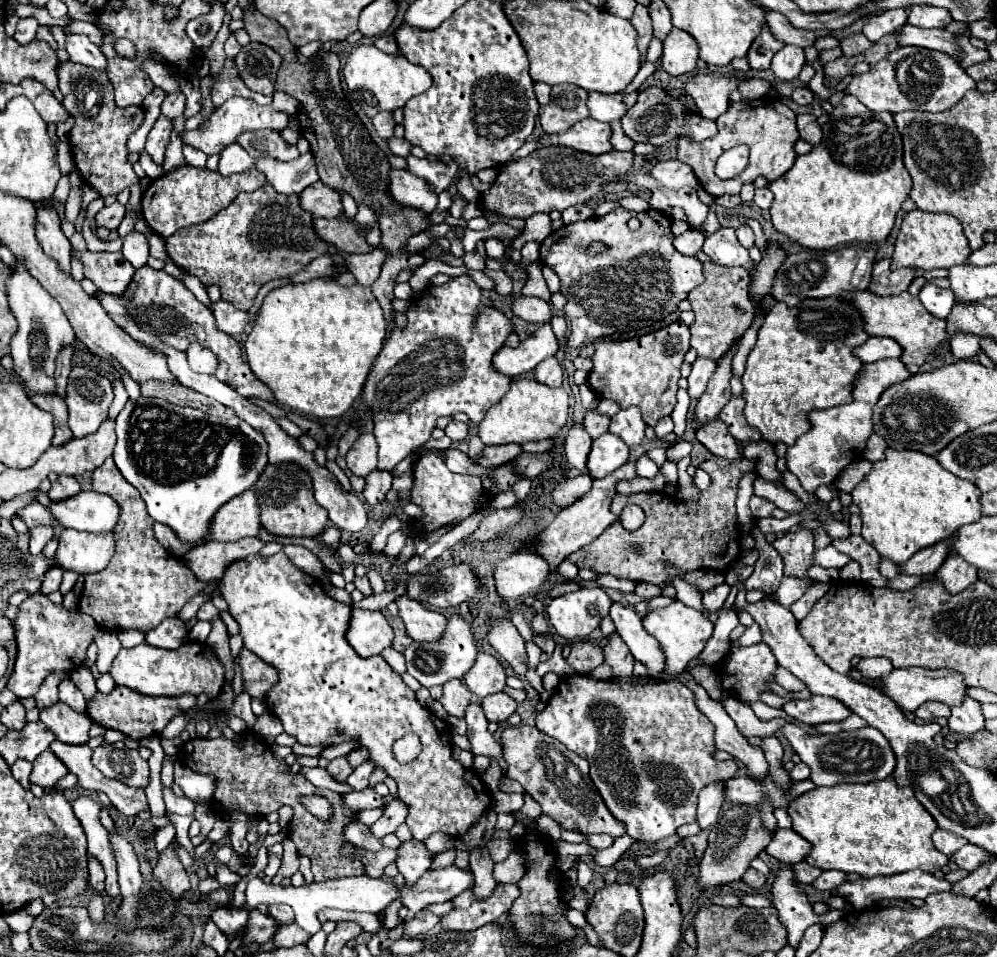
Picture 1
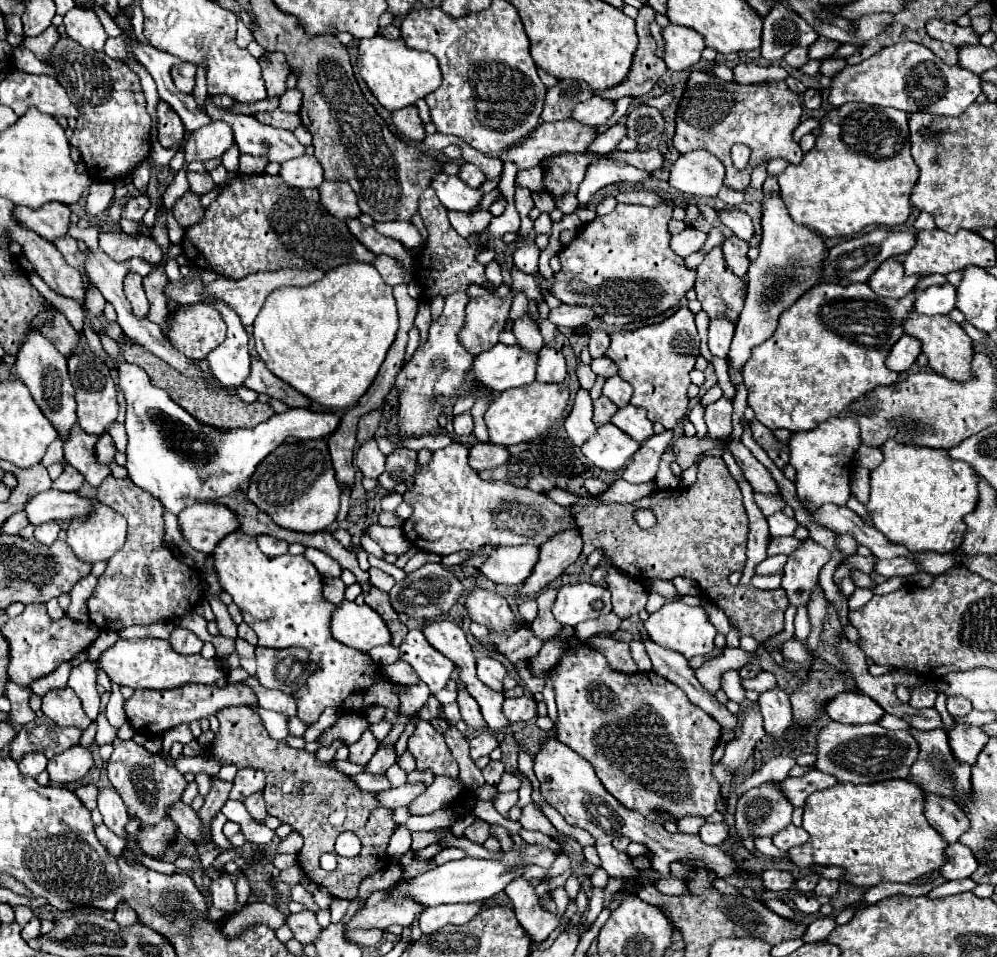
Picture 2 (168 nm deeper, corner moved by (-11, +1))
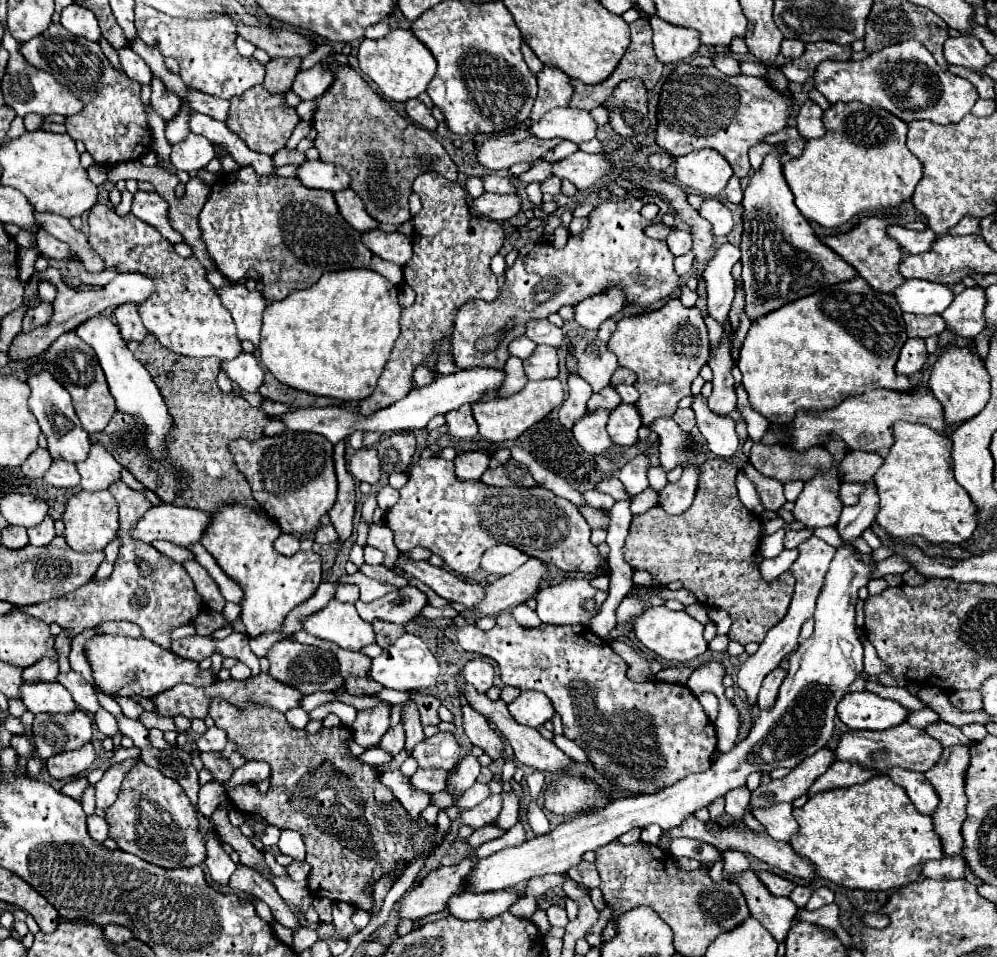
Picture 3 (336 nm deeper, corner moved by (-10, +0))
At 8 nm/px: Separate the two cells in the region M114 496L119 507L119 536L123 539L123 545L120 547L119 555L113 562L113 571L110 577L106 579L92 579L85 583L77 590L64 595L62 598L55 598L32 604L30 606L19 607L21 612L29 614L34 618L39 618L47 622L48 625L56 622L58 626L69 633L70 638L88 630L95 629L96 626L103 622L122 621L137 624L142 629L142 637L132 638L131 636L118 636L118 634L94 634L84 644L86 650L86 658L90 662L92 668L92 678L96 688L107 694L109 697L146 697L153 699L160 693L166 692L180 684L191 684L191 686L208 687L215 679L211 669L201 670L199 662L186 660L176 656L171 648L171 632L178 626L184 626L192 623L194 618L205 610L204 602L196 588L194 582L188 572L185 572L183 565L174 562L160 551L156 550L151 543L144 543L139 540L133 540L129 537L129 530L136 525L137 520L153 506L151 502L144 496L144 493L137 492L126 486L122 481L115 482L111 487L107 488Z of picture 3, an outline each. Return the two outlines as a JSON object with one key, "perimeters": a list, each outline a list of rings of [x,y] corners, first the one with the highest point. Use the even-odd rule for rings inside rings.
{"perimeters":[[[[122,481],[115,482],[107,489],[118,502],[118,534],[123,539],[119,555],[113,562],[110,577],[100,580],[92,579],[62,598],[18,609],[47,622],[48,625],[56,622],[62,630],[69,633],[70,638],[80,634],[83,630],[95,629],[103,622],[126,620],[126,622],[140,626],[143,638],[152,640],[161,648],[170,649],[172,630],[192,623],[206,607],[183,565],[161,554],[151,543],[144,543],[129,537],[129,530],[153,506],[144,493],[133,490]]],[[[94,634],[84,644],[86,658],[92,668],[96,688],[109,697],[146,697],[153,699],[180,684],[208,687],[215,679],[211,669],[201,670],[199,662],[176,656],[169,649],[161,648],[152,640],[118,636],[118,634]]]]}

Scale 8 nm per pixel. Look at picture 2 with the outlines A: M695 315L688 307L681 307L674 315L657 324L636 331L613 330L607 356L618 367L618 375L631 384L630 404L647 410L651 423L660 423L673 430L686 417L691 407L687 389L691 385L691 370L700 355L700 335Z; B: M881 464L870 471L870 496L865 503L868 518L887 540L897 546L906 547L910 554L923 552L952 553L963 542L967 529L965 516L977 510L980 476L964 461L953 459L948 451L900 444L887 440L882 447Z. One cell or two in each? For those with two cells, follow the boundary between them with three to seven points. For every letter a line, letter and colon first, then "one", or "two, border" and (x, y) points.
A: one
B: one

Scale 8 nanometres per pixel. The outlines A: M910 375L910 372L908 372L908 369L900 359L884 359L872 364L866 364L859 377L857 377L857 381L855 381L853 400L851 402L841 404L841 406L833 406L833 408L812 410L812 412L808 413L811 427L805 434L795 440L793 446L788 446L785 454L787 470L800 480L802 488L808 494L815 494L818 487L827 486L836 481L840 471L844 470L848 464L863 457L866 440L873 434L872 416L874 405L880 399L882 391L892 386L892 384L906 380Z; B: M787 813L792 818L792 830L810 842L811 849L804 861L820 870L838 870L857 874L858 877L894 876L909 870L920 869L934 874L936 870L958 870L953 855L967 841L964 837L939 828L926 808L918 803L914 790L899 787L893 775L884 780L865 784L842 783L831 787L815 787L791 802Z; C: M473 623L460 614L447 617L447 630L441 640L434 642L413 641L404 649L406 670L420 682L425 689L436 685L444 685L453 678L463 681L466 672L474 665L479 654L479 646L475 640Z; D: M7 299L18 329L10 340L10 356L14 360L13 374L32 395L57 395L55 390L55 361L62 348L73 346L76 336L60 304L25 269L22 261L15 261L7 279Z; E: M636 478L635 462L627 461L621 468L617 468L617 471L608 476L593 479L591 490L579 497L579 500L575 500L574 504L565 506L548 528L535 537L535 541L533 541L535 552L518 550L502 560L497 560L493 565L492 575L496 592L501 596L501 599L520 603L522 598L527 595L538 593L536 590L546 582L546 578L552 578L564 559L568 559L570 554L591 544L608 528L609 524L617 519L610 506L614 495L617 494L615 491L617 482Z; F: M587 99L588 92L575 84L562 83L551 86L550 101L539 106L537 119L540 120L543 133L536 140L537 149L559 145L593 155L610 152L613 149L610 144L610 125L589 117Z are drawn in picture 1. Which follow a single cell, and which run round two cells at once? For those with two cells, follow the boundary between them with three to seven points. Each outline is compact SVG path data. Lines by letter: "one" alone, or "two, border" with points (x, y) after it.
A: one
B: two, border (938, 828), (931, 834), (931, 839), (933, 845), (948, 858), (947, 867)
C: one
D: one
E: two, border (534, 552), (545, 561), (552, 574)
F: two, border (588, 117), (583, 117), (563, 131), (543, 133)

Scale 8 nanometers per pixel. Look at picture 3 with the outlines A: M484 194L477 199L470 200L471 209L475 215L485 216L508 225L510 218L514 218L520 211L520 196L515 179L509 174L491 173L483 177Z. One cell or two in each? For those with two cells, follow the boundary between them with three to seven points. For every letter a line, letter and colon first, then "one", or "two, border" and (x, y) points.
A: two, border (484, 191), (500, 193), (515, 195)

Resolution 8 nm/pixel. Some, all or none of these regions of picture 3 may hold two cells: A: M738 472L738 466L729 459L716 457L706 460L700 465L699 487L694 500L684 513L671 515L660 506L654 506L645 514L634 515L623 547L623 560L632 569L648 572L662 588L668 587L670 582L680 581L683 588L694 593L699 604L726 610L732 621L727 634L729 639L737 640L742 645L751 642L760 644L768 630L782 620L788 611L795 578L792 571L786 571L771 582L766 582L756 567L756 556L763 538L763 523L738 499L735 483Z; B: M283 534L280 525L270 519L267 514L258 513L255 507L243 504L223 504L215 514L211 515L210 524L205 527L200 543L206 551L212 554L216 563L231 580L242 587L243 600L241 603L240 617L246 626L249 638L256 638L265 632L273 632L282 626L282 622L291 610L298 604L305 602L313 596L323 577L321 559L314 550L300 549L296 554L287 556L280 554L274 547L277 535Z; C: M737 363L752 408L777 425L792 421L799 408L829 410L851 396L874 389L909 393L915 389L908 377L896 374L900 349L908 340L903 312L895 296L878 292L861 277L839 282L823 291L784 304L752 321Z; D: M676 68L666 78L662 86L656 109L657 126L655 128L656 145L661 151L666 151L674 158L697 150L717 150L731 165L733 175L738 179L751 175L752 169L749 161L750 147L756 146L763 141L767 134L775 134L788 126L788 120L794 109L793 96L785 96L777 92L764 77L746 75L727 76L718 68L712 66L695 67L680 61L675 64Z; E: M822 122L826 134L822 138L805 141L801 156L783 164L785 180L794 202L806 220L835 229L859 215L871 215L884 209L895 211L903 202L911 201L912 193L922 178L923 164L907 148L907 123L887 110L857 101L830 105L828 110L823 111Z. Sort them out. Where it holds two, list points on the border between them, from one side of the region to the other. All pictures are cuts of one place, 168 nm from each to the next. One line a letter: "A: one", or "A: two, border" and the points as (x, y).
A: one
B: one
C: one
D: one
E: one

